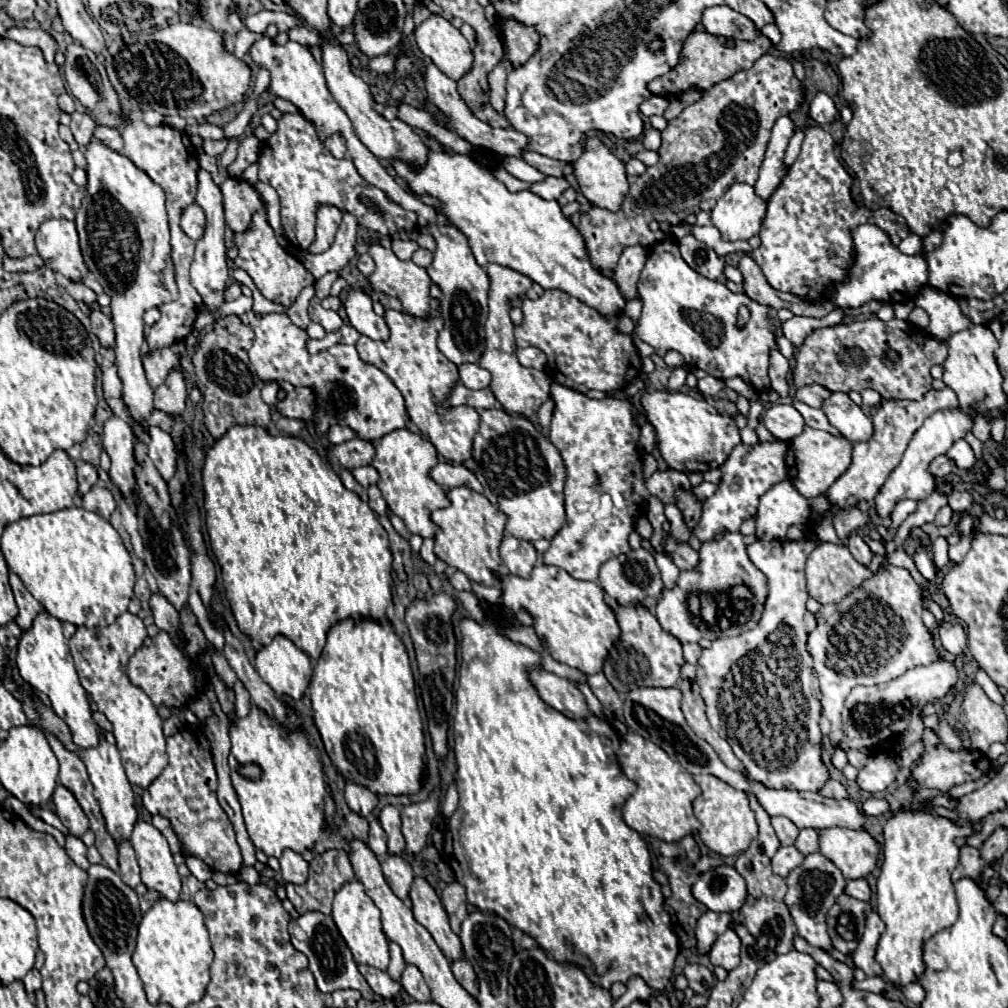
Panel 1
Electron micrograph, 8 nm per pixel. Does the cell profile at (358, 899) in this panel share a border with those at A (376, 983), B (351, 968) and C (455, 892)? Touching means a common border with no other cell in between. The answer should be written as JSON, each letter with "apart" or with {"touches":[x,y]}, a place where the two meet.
{"A":{"touches":[374,967]},"B":{"touches":[344,941]},"C":"apart"}

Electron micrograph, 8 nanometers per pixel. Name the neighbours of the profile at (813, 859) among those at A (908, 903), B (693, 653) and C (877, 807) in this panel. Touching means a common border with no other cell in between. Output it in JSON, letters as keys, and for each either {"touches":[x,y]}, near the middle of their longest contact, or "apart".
{"A":"apart","B":"apart","C":"apart"}

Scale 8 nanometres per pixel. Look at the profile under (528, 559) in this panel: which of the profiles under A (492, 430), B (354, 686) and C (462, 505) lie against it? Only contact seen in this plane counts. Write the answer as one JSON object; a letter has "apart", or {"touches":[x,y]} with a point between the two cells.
{"A":{"touches":[518,538]},"B":"apart","C":{"touches":[498,551]}}

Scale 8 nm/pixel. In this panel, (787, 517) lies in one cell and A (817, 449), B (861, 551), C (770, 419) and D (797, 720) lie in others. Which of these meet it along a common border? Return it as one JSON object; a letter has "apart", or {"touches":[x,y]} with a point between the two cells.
{"A":{"touches":[798,490]},"B":"apart","C":"apart","D":{"touches":[771,540]}}

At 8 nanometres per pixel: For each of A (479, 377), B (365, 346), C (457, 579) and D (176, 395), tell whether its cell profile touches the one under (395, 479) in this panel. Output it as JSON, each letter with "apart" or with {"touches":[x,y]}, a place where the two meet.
{"A":"apart","B":{"touches":[431,444]},"C":"apart","D":"apart"}

